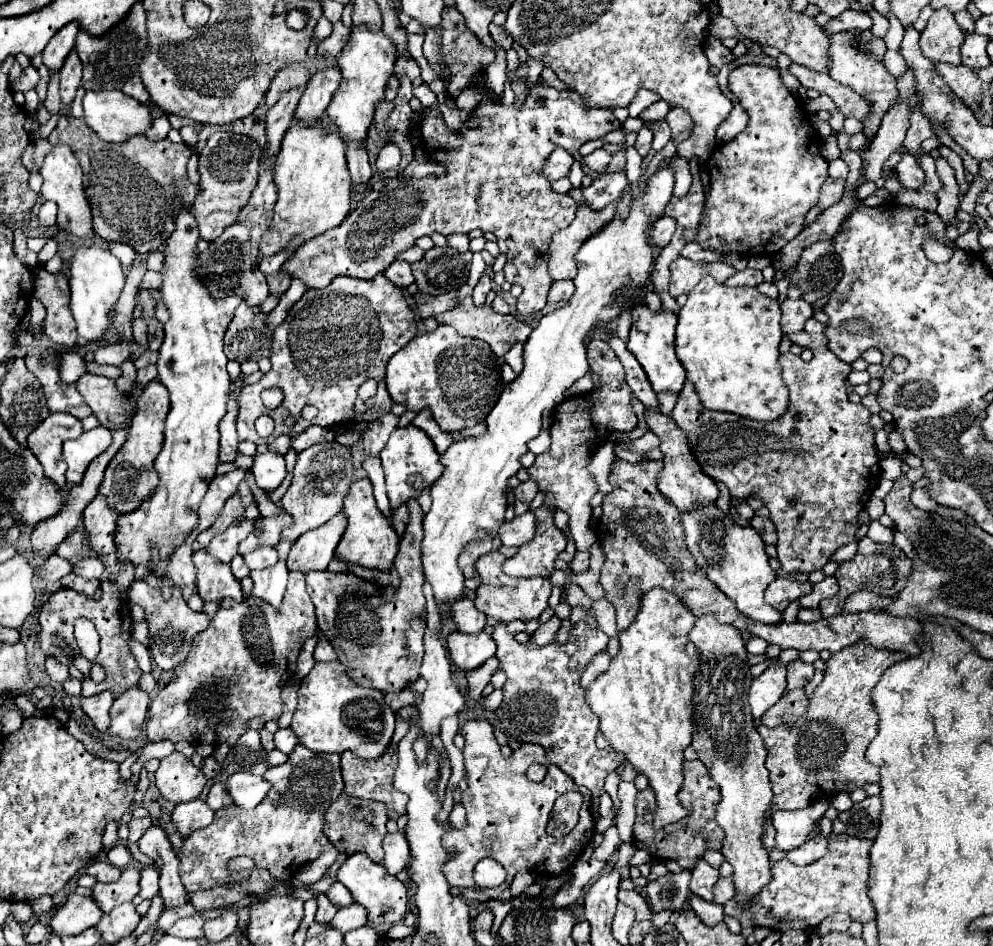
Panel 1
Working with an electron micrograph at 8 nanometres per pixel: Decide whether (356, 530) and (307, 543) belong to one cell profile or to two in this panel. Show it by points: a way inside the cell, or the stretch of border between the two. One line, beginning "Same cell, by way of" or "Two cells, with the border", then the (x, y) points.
Two cells, with the border (335, 556), (336, 546), (340, 543), (342, 534), (347, 526), (347, 518), (341, 513)

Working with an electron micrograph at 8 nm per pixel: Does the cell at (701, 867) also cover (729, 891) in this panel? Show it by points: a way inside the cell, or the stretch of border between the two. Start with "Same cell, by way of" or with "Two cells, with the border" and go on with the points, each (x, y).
Two cells, with the border (715, 903), (716, 897), (714, 894), (714, 888), (720, 876)

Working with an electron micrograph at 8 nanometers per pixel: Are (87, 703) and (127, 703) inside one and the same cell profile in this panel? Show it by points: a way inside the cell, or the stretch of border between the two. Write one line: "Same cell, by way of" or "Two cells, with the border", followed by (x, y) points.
Two cells, with the border (107, 732), (111, 724), (110, 710), (112, 704), (114, 703), (115, 697)

